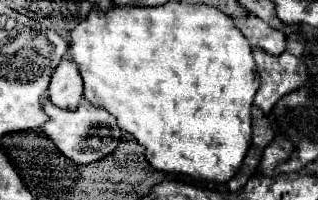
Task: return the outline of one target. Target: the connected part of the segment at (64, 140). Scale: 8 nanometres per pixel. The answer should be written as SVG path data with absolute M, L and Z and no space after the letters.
M45 99L43 109L49 115L49 123L45 123L45 127L43 127L45 135L57 145L57 149L65 157L73 159L79 165L89 165L93 161L103 159L105 155L109 155L117 147L117 143L121 139L121 129L117 127L113 115L109 115L105 109L93 107L87 99L81 99L77 111L59 109L49 99Z

